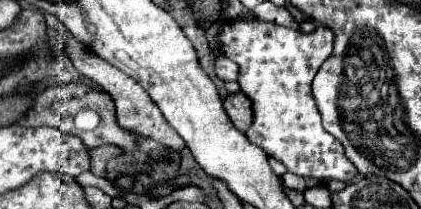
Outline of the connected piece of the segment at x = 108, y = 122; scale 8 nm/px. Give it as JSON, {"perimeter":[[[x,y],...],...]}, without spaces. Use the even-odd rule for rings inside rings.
{"perimeter":[[[83,79],[83,81],[75,81],[75,83],[69,83],[69,85],[57,85],[57,87],[49,87],[45,91],[39,93],[39,97],[35,99],[33,103],[33,109],[27,113],[25,119],[19,121],[21,125],[27,125],[27,127],[37,127],[37,125],[47,125],[47,127],[55,127],[63,133],[73,133],[73,135],[79,135],[83,139],[83,143],[87,147],[101,147],[101,145],[117,145],[121,147],[125,153],[139,153],[140,144],[137,139],[132,136],[129,131],[117,127],[115,123],[115,105],[113,105],[113,99],[101,91],[93,81],[89,79]],[[79,111],[95,111],[99,115],[99,125],[93,129],[93,131],[77,131],[75,125],[73,125],[73,119]]]}

